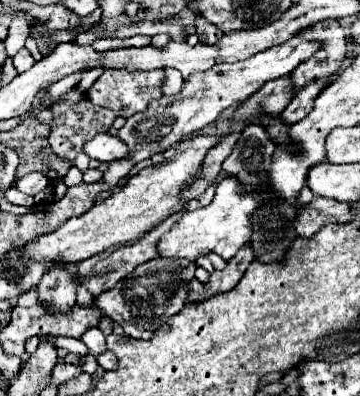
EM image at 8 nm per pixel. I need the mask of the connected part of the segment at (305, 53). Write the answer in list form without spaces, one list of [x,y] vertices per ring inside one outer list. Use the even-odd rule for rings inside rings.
[[[291,38],[291,40],[287,40],[287,44],[279,44],[275,48],[269,48],[269,50],[263,50],[263,52],[251,56],[251,60],[243,60],[243,62],[235,62],[235,64],[217,64],[211,70],[193,72],[185,80],[185,84],[183,84],[183,88],[181,88],[179,94],[175,94],[175,96],[161,96],[159,100],[151,102],[143,112],[137,112],[135,116],[127,118],[125,126],[119,130],[119,136],[123,140],[127,140],[127,144],[129,144],[129,156],[125,160],[111,162],[109,170],[105,172],[105,176],[103,176],[101,182],[95,182],[95,184],[81,182],[79,186],[71,186],[67,190],[67,194],[63,196],[63,200],[59,200],[59,202],[55,202],[51,206],[51,212],[57,210],[57,214],[65,216],[65,220],[71,218],[71,216],[75,216],[77,212],[79,214],[87,212],[93,206],[95,196],[101,194],[103,190],[111,190],[121,178],[125,178],[129,174],[129,170],[137,162],[151,158],[155,152],[165,152],[171,144],[183,140],[185,136],[199,134],[207,124],[211,124],[231,104],[247,100],[265,82],[275,80],[279,76],[291,74],[303,60],[307,60],[307,58],[311,58],[315,54],[315,48],[319,48],[319,40]]]

